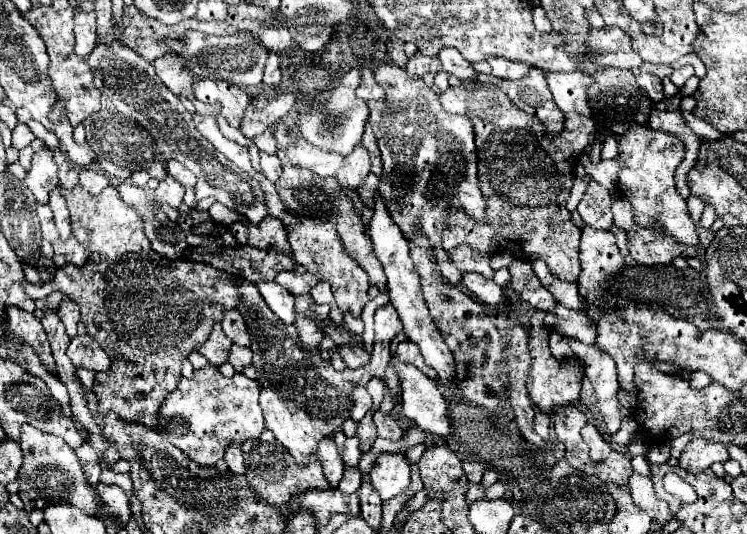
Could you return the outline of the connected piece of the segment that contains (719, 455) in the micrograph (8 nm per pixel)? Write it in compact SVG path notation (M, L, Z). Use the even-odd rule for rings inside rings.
M694 438L680 454L678 466L686 472L696 474L700 470L710 468L714 462L726 462L726 460L728 460L728 452L722 444L706 438Z

